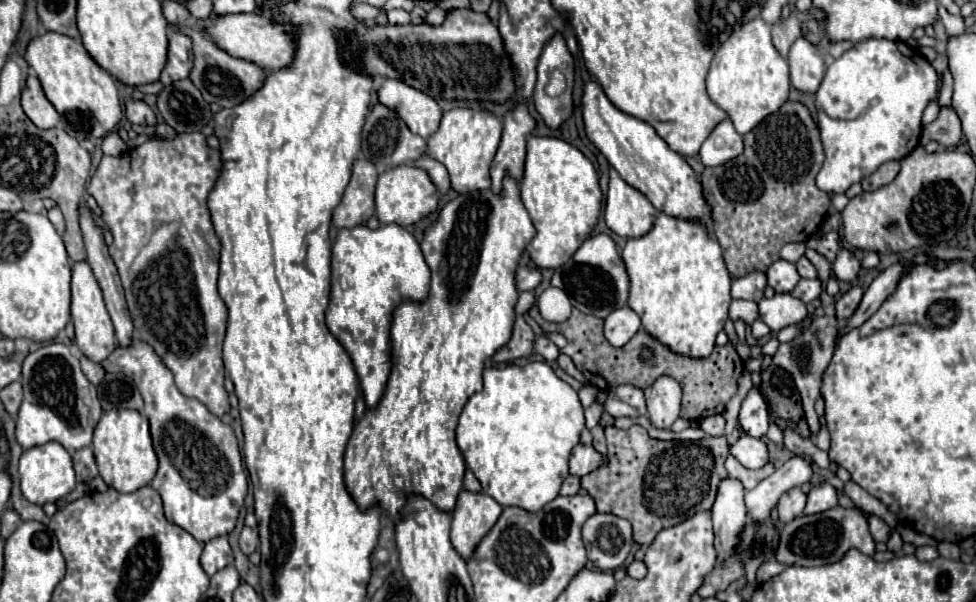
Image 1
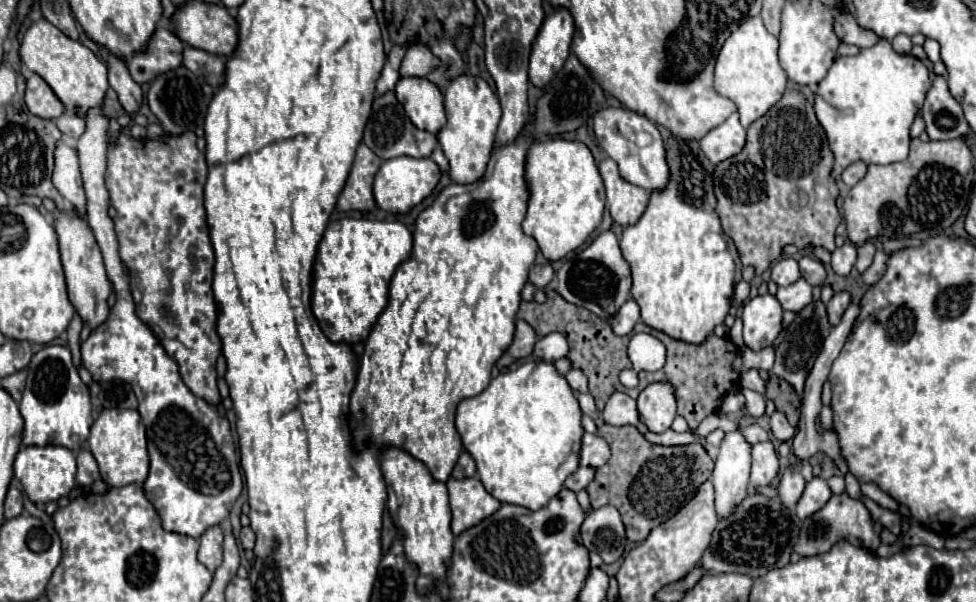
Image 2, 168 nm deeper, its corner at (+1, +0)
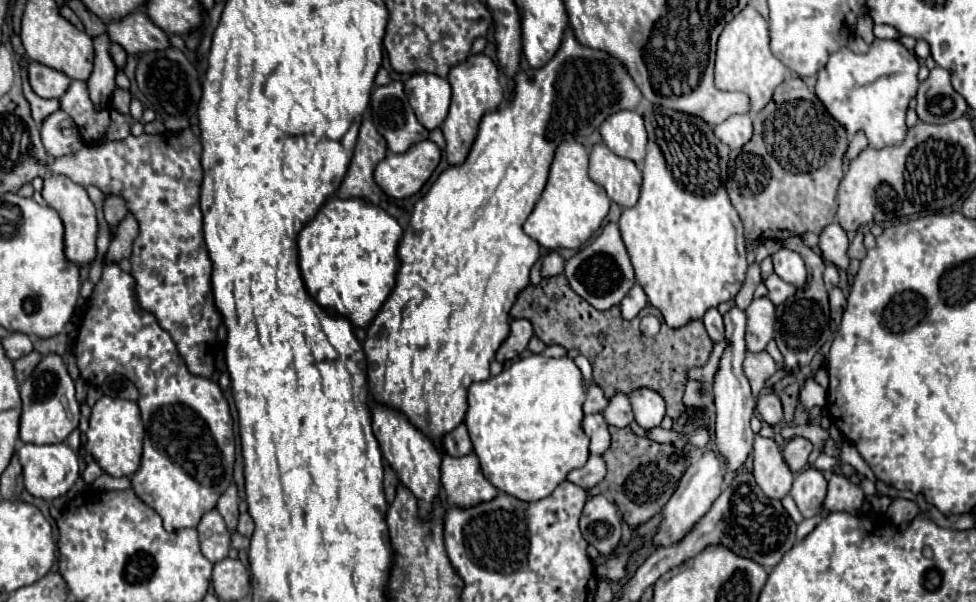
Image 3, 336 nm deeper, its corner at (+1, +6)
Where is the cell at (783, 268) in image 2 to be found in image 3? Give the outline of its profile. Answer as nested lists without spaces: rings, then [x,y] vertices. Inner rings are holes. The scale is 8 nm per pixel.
[[[781,247],[773,255],[773,269],[783,281],[787,281],[787,283],[791,283],[795,287],[805,285],[807,269],[805,269],[805,263],[803,263],[799,253],[795,253],[795,251],[787,249],[787,247]]]

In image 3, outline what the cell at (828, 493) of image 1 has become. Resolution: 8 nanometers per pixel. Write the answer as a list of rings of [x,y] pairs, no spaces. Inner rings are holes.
[[[815,467],[803,469],[795,477],[793,487],[789,491],[803,517],[815,517],[823,509],[825,493],[827,493],[827,481],[823,473]]]

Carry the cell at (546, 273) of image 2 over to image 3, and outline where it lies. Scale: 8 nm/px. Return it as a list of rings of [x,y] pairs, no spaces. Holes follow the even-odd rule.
[[[549,251],[543,259],[543,267],[541,267],[541,275],[543,277],[551,277],[551,275],[559,275],[563,273],[565,267],[565,259],[557,253],[557,251]]]

